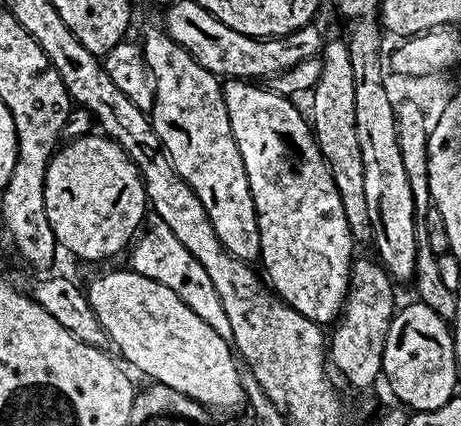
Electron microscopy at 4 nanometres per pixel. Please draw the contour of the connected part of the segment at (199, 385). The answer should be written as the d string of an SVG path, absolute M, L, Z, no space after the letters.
M125 270L94 277L86 291L111 347L149 376L149 381L170 386L213 410L236 410L232 408L245 403L232 344L198 318L169 287Z

